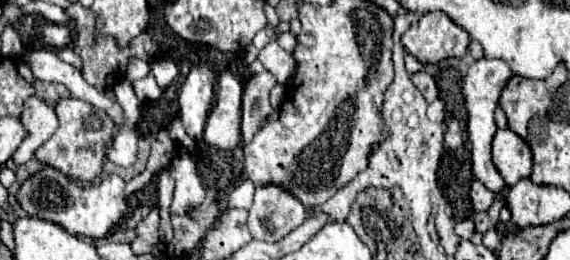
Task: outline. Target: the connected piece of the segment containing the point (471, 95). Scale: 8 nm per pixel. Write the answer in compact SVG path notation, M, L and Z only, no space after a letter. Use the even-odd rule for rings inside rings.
M482 58L478 62L474 62L464 78L464 100L466 100L466 110L468 110L468 138L472 142L472 174L476 180L480 180L492 194L494 194L494 200L502 202L502 208L500 208L500 220L498 220L498 234L502 236L508 236L508 234L516 234L520 228L516 224L510 222L510 210L508 210L508 204L506 204L506 198L504 198L504 190L506 190L506 184L502 180L502 176L498 174L498 170L494 168L492 164L492 138L494 138L494 132L496 132L496 122L494 122L494 110L498 106L498 100L500 100L500 94L506 86L506 82L510 80L512 76L512 70L510 66L504 62L504 60L490 60L490 58Z

